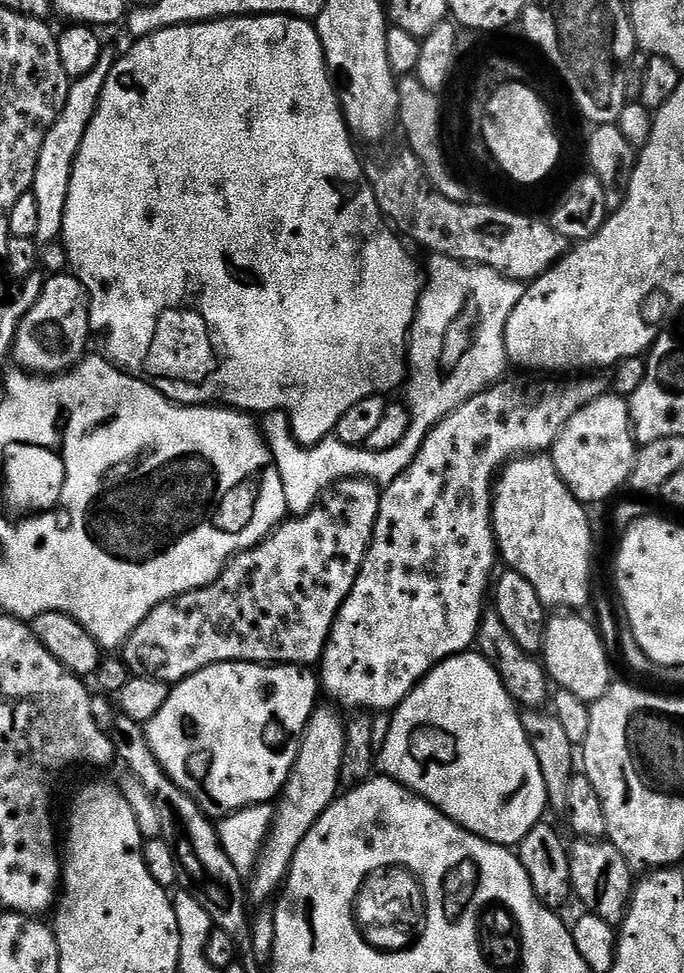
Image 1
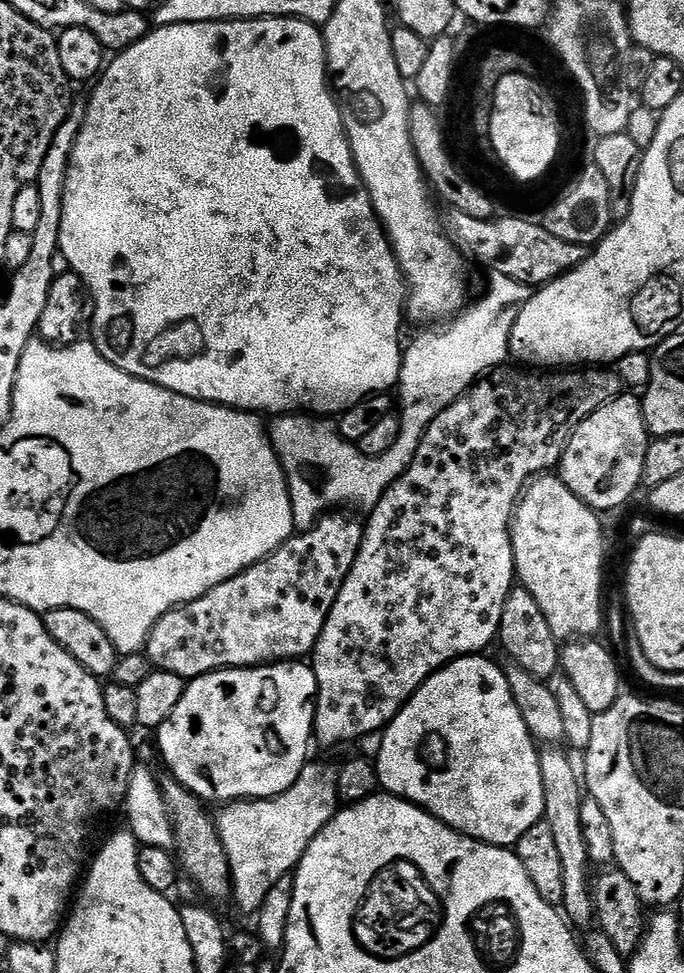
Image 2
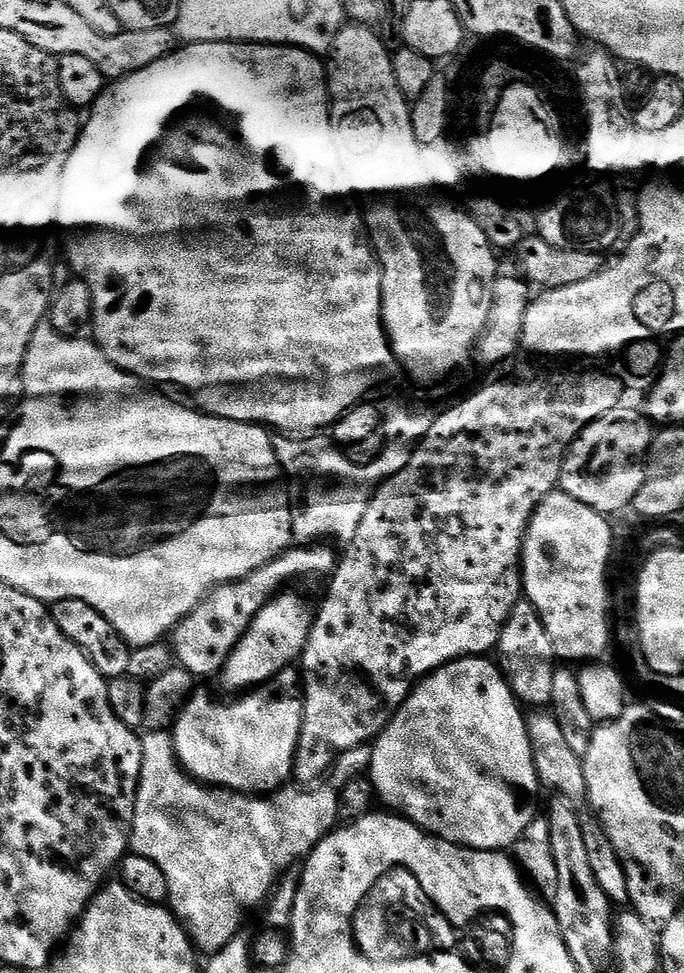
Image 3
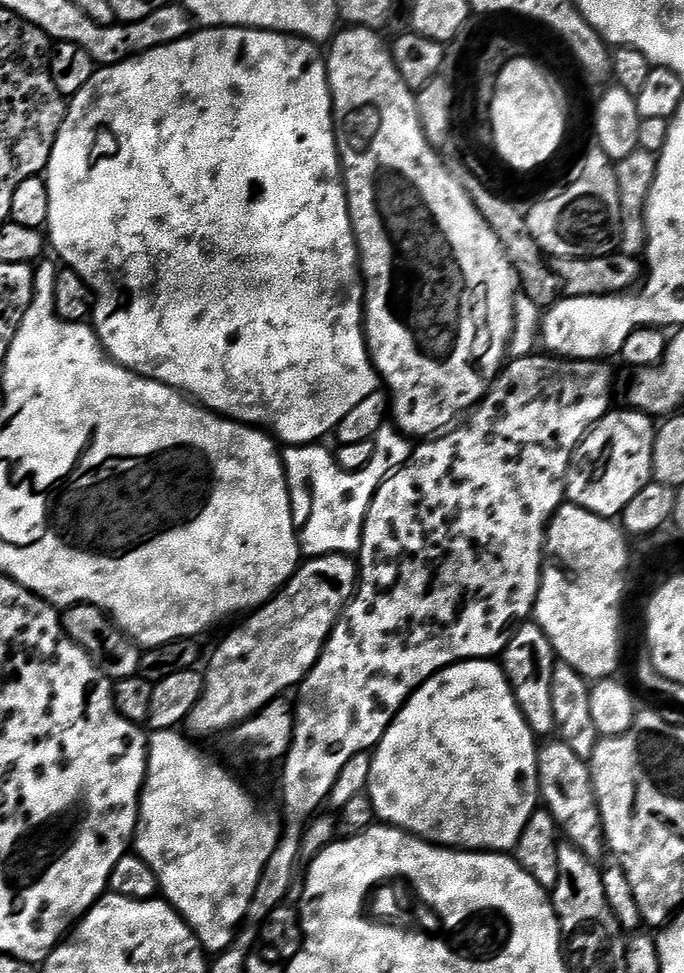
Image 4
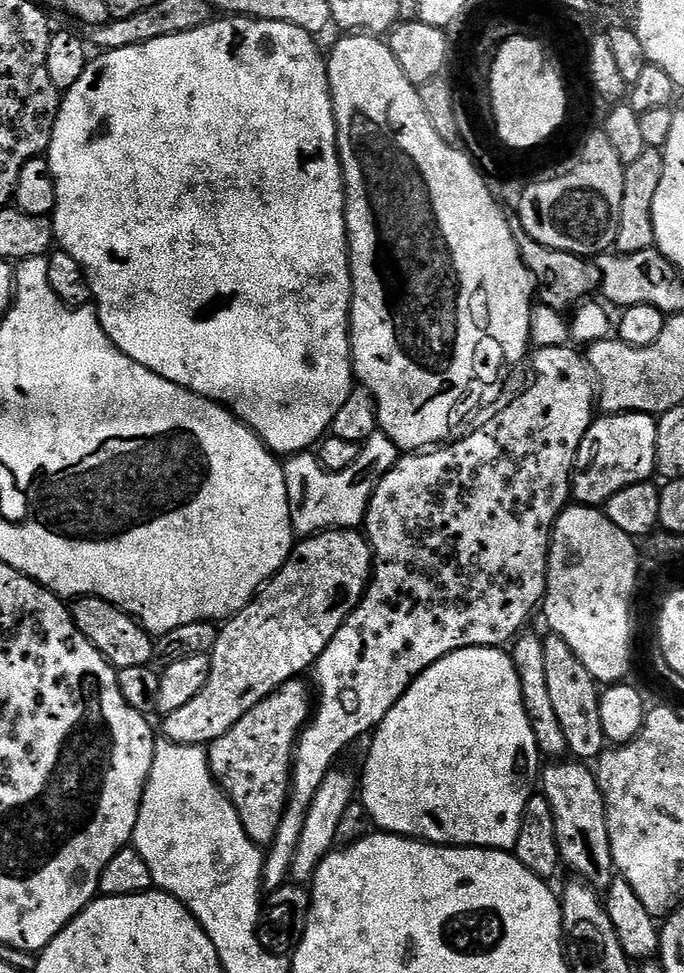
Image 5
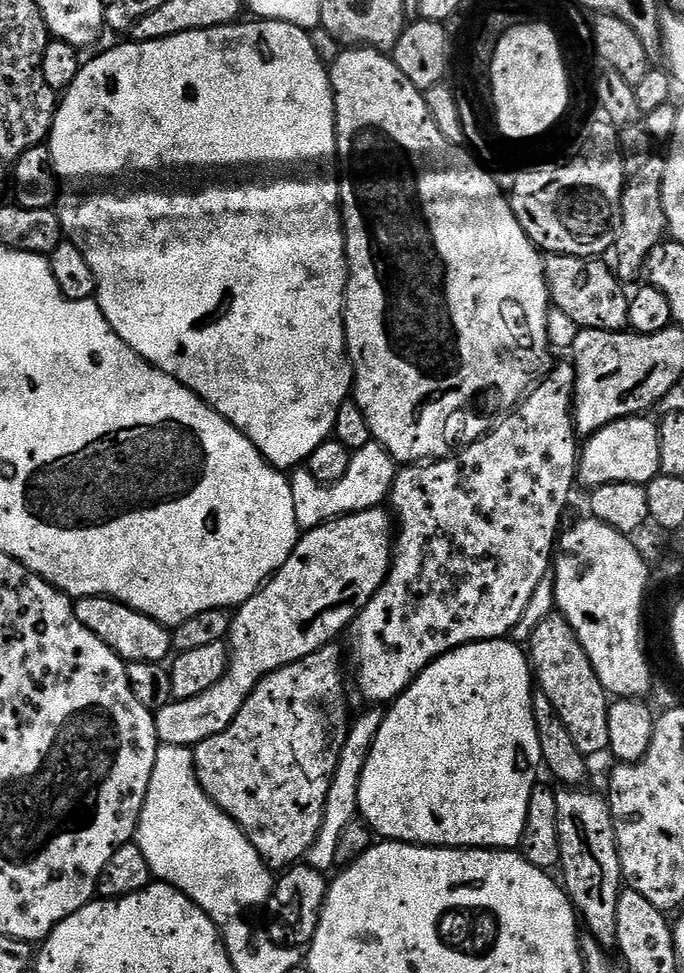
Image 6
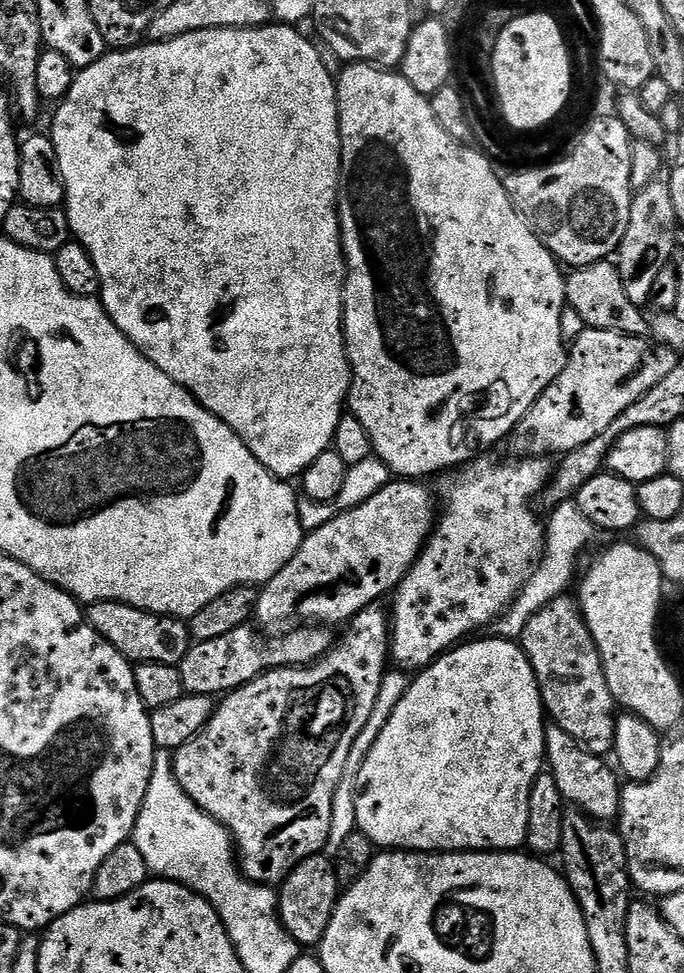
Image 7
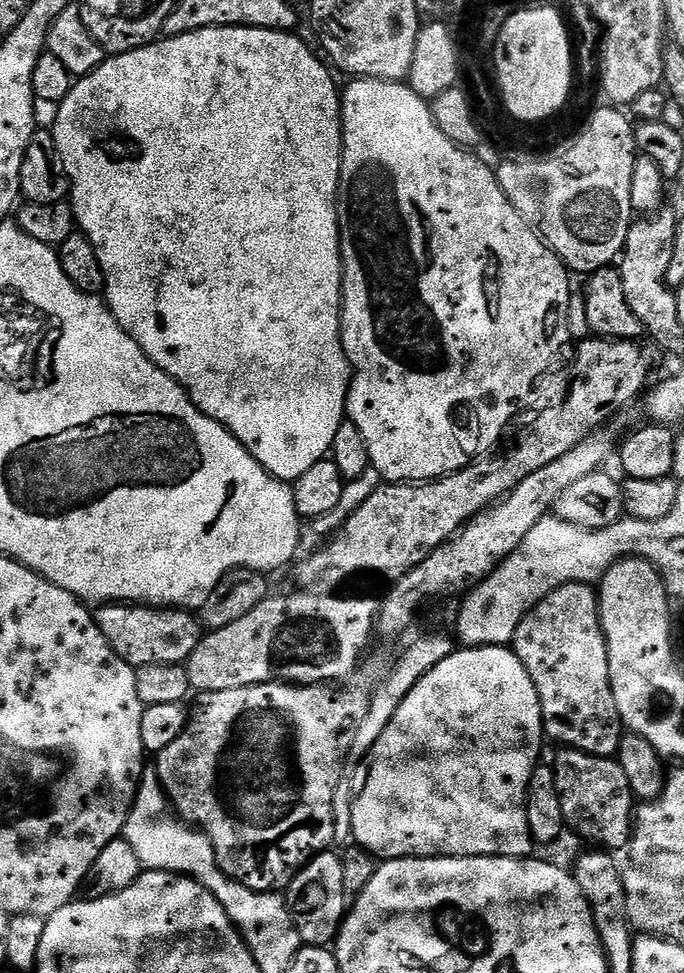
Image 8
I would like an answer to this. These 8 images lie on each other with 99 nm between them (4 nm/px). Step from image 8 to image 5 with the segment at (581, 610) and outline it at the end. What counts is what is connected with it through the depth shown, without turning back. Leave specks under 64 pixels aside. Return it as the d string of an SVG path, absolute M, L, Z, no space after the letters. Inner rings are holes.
M549 635L544 640L544 657L546 658L546 686L550 686L550 702L554 702L554 714L558 714L558 722L566 725L569 741L575 742L571 745L570 752L577 761L592 762L604 755L606 751L606 741L602 730L602 714L600 713L600 693L598 681L582 666L580 659L566 646L566 642L561 636Z

